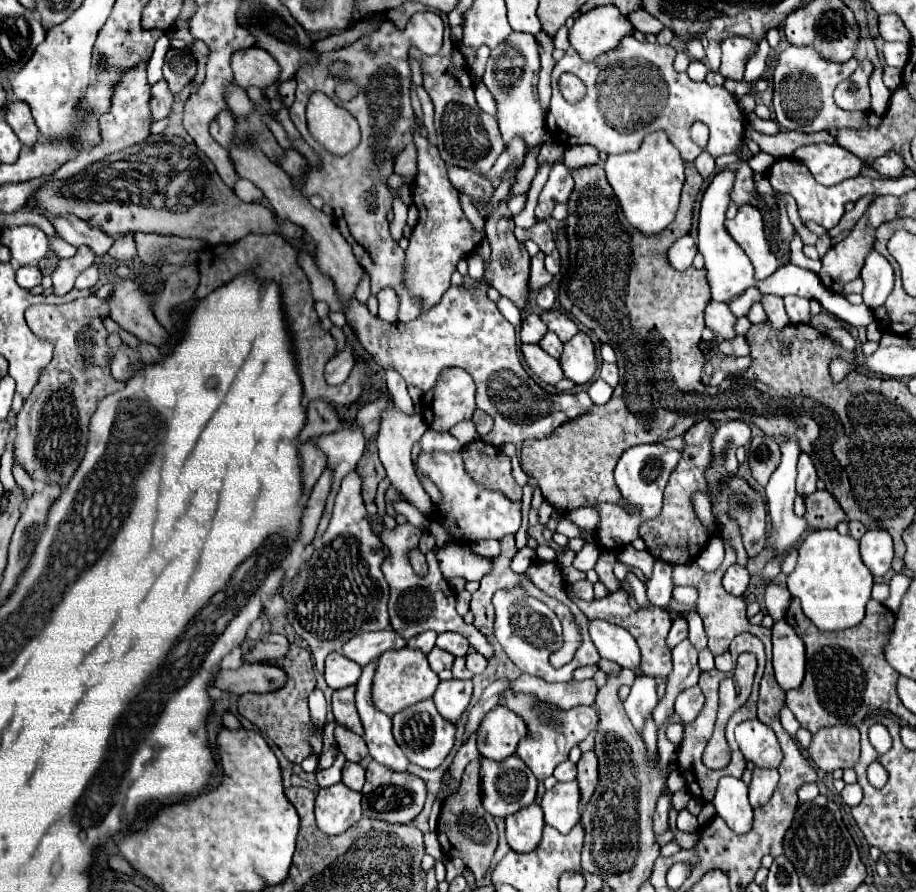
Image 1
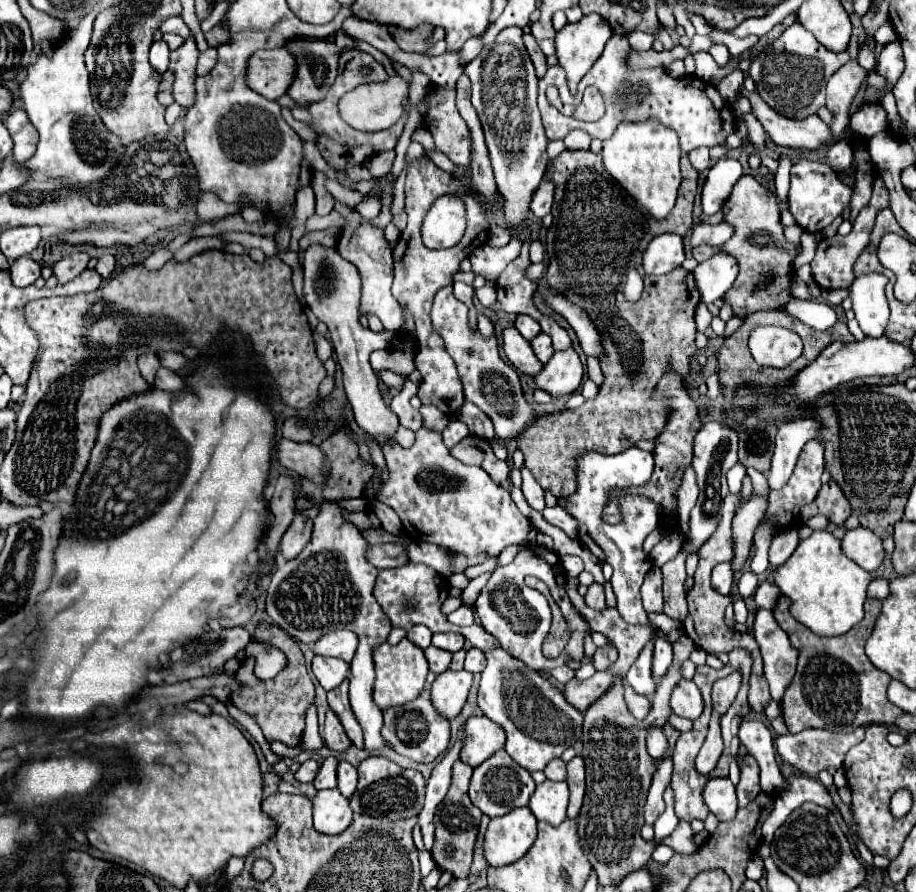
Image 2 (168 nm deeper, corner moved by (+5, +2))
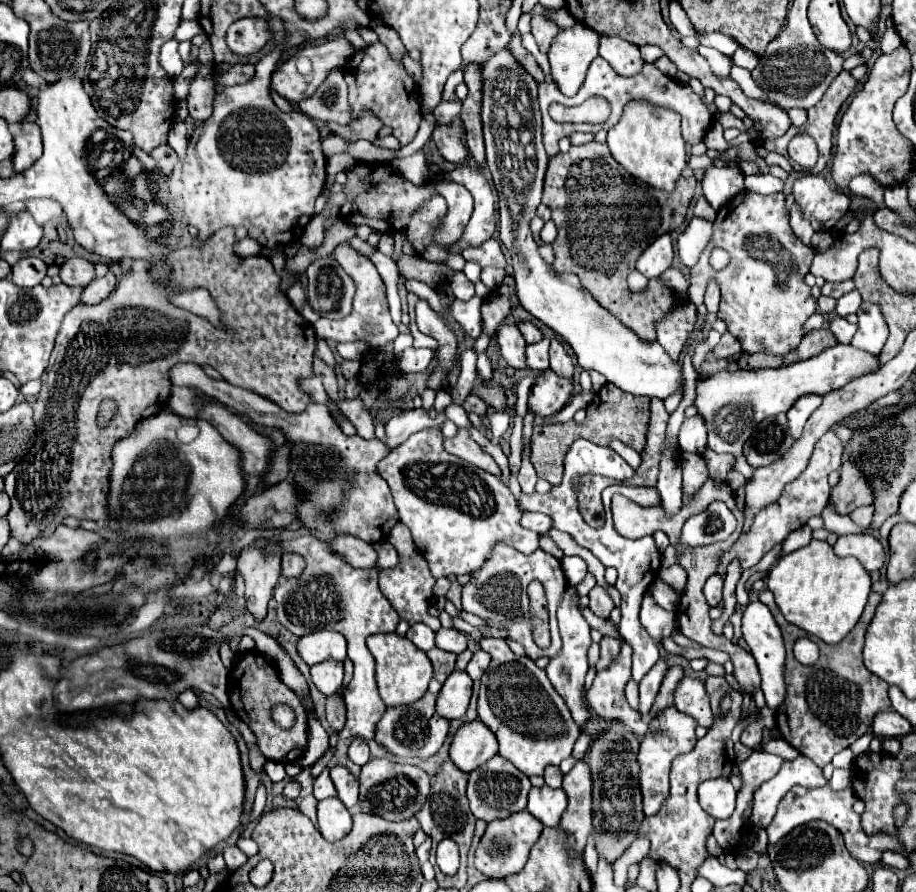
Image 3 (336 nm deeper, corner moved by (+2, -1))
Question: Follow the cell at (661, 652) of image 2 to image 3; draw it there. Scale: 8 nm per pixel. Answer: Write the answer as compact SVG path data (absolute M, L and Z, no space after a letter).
M660 657L658 663L654 665L654 669L650 669L650 673L640 681L640 709L638 709L638 713L642 717L648 715L650 707L652 707L656 695L658 695L658 689L662 685L666 671L668 671L668 663L666 663L664 657Z

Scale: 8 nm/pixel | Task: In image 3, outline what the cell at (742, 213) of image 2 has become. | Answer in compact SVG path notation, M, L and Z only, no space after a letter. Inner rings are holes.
M738 193L738 197L718 211L712 235L714 237L702 251L700 261L690 269L690 301L702 305L706 283L716 279L722 289L718 317L726 321L728 331L742 343L742 351L786 355L798 349L802 341L802 325L816 313L816 299L804 283L804 275L810 271L816 251L808 249L794 237L784 209L784 193ZM714 247L730 253L730 263L722 271L712 271L708 261Z

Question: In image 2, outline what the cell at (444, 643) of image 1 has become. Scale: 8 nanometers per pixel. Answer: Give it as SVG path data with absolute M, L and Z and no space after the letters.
M443 632L443 634L433 634L433 646L441 648L441 650L449 650L449 652L457 652L463 648L465 638L461 634L455 632Z

